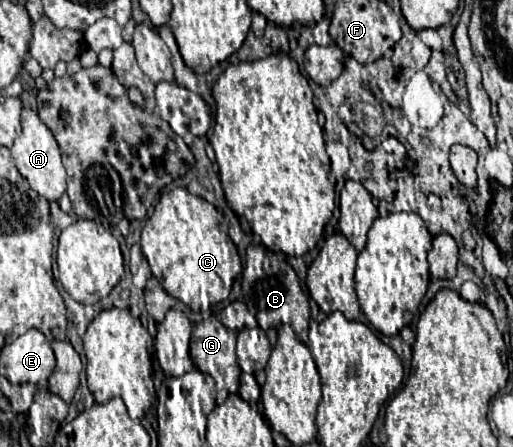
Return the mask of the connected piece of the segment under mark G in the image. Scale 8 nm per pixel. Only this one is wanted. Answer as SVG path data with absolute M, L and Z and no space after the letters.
M209 318L203 320L199 324L195 324L193 334L191 334L191 360L195 364L197 370L209 374L215 384L217 384L217 404L223 404L225 398L233 392L233 384L239 384L235 378L239 378L241 368L237 364L237 356L235 356L235 332L227 330L217 318Z

